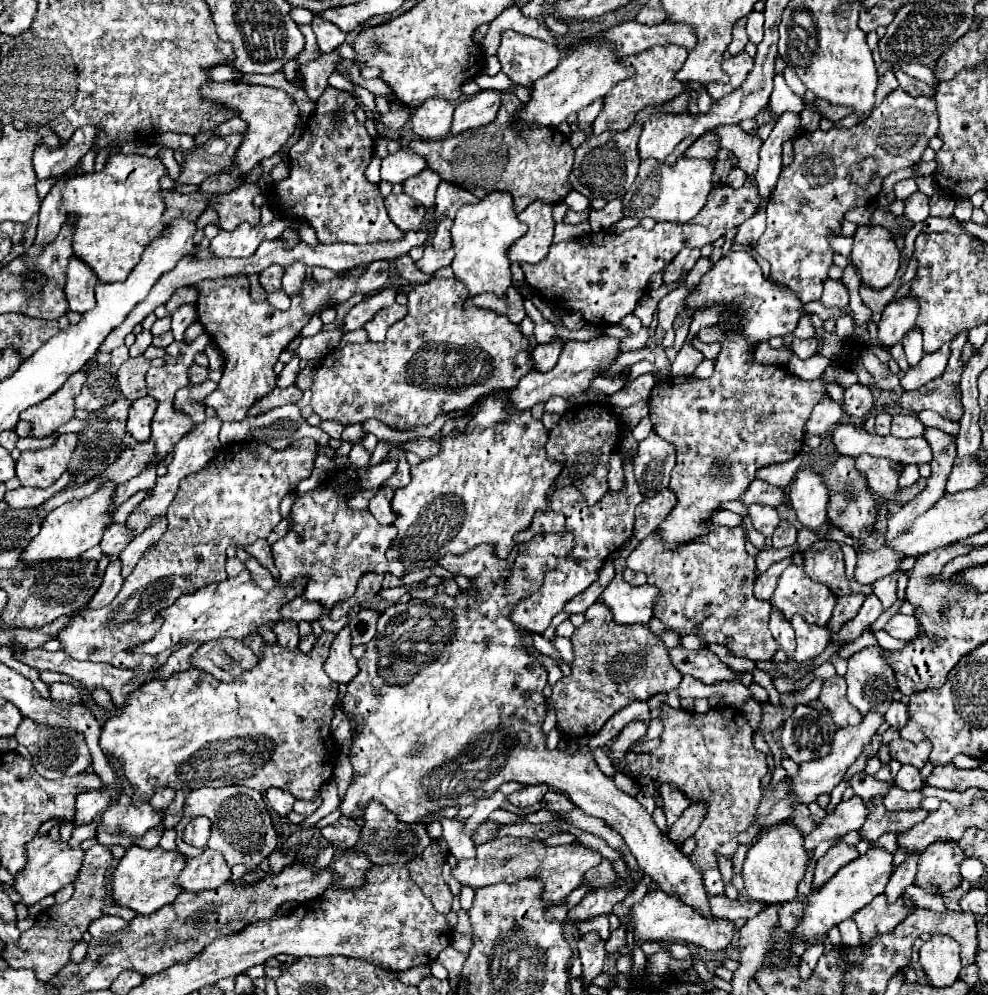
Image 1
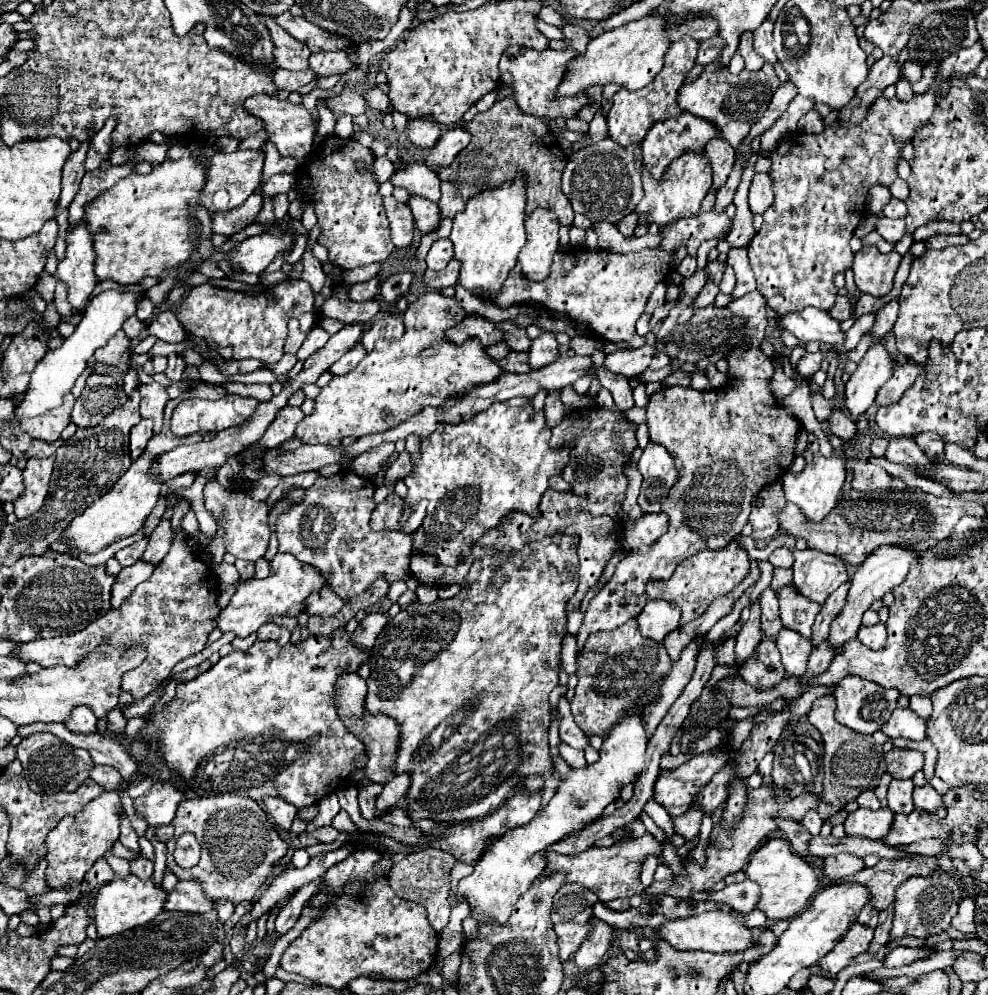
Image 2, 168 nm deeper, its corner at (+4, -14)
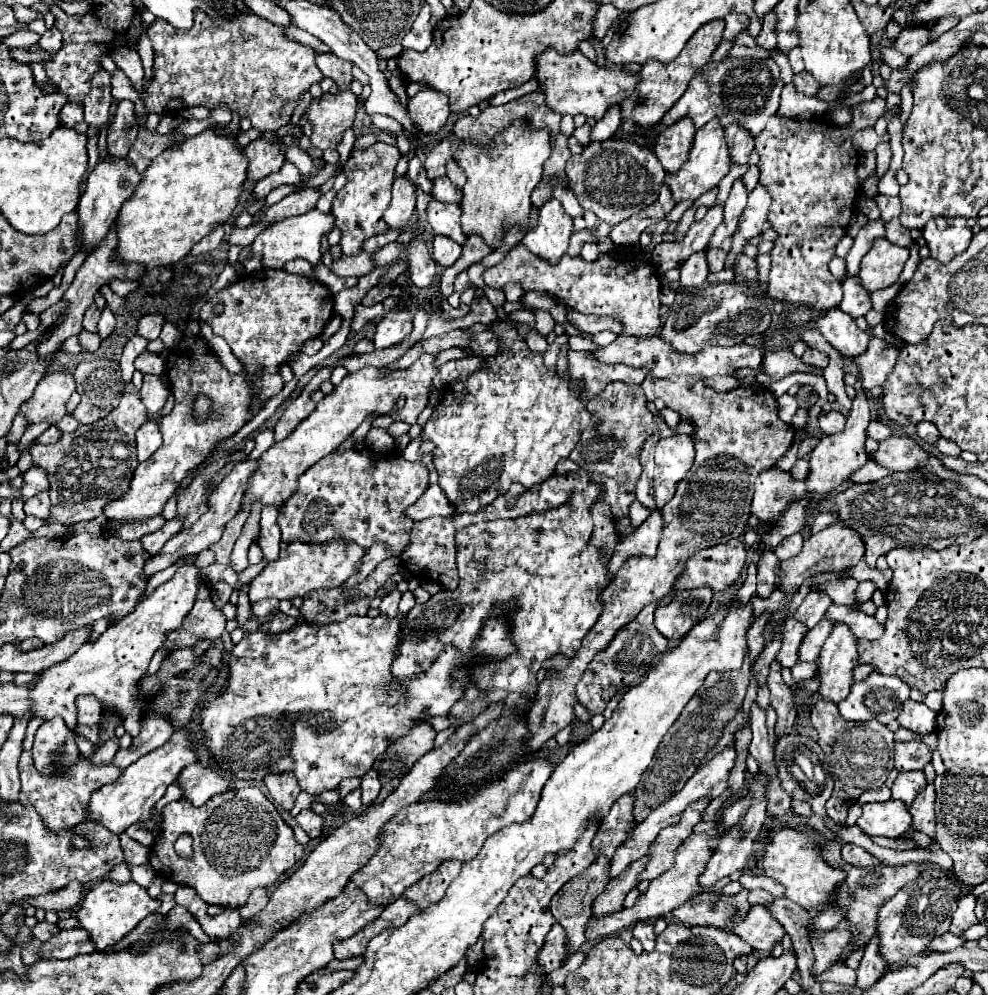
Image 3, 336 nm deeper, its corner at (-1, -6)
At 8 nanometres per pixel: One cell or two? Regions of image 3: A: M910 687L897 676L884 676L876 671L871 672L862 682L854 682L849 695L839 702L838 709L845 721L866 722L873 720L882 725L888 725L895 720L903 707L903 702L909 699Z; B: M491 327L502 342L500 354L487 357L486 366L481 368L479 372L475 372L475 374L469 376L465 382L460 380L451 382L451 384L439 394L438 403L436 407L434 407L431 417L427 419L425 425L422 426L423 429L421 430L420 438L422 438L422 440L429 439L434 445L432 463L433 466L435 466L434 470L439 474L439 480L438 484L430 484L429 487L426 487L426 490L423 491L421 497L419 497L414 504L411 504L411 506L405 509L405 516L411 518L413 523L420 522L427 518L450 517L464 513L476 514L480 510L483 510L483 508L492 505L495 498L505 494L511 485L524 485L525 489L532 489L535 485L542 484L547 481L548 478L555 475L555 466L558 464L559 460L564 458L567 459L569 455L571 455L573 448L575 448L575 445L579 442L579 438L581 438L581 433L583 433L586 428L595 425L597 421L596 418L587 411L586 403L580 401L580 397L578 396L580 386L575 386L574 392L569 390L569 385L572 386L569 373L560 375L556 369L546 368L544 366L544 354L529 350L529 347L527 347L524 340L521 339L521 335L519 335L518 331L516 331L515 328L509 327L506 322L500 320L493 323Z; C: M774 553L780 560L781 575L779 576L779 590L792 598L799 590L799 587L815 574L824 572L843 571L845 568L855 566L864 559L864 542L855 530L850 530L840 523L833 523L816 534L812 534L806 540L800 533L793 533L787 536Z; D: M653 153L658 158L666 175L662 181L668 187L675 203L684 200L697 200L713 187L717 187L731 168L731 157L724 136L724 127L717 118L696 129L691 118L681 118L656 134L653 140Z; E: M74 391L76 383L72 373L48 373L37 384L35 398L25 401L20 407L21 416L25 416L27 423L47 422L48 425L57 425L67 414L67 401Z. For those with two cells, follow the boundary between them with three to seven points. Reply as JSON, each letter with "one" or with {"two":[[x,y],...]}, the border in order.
{"A":"one","B":{"two":[[437,485],[453,509],[454,515]]},"C":{"two":[[804,540],[801,549],[795,555],[780,561]]},"D":{"two":[[696,129],[685,161],[676,171],[666,173]]},"E":"one"}

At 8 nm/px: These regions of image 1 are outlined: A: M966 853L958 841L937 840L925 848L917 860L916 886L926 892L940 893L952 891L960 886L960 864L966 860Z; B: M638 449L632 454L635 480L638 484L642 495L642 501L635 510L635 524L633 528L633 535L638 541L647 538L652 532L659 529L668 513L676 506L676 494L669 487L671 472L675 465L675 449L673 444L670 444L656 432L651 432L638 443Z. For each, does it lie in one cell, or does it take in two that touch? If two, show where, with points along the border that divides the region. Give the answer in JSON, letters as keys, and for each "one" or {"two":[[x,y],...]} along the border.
{"A":"one","B":{"two":[[668,487],[661,489],[654,495],[642,498]]}}

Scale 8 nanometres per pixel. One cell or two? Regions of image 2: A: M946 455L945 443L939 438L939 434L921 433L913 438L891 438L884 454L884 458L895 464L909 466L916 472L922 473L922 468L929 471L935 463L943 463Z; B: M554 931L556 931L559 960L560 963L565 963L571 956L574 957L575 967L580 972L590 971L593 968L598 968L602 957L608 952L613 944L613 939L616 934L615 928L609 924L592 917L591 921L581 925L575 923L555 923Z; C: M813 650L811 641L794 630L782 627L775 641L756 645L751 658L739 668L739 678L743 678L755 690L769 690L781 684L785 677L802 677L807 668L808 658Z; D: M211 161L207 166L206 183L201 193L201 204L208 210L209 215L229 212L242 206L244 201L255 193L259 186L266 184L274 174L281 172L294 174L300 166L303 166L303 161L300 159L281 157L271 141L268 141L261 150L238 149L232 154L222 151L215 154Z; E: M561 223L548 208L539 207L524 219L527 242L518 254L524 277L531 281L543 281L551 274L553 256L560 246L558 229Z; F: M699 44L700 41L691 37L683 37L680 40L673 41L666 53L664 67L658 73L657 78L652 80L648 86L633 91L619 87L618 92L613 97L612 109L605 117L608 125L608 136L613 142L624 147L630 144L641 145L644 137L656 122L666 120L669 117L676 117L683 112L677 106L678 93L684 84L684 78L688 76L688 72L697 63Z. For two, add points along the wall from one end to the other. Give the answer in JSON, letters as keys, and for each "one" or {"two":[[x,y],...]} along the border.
{"A":{"two":[[914,439],[918,447],[934,463]]},"B":{"two":[[591,921],[591,927],[574,955]]},"C":{"two":[[775,641],[774,643],[779,651],[780,661],[786,675]]},"D":{"two":[[263,149],[265,157],[260,178],[261,184]]},"E":"one","F":"one"}

